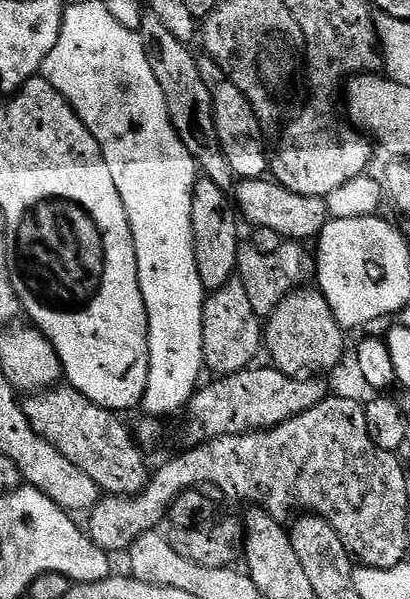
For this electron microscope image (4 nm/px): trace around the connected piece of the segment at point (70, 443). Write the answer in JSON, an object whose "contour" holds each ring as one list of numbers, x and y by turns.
{"contour":[[69,385,51,387,49,391,40,391,23,398,21,405,22,412,28,417,34,432,44,437,44,441,48,441,48,445,52,445,64,457,68,457,68,461,72,461,72,465,76,465,80,473,88,473,88,477,92,477,99,492,107,495,139,495,150,482,152,467,146,464,147,452,136,442,131,428,129,431,118,420,121,418,115,412,88,401,88,397,81,395,74,387]]}

